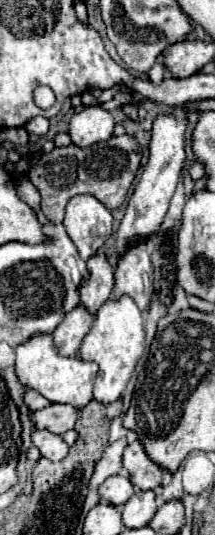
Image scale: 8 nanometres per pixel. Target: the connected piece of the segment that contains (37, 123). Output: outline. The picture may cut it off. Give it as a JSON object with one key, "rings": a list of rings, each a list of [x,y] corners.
{"rings":[[[36,116],[36,118],[30,118],[28,122],[26,122],[26,130],[30,132],[30,134],[36,134],[36,136],[44,136],[46,132],[48,132],[48,120],[44,118],[44,116]]]}

